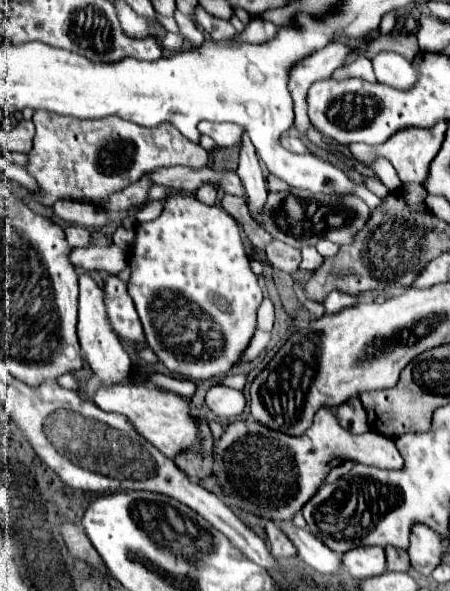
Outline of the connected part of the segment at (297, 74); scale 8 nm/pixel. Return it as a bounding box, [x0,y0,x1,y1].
[289,43,351,137]

